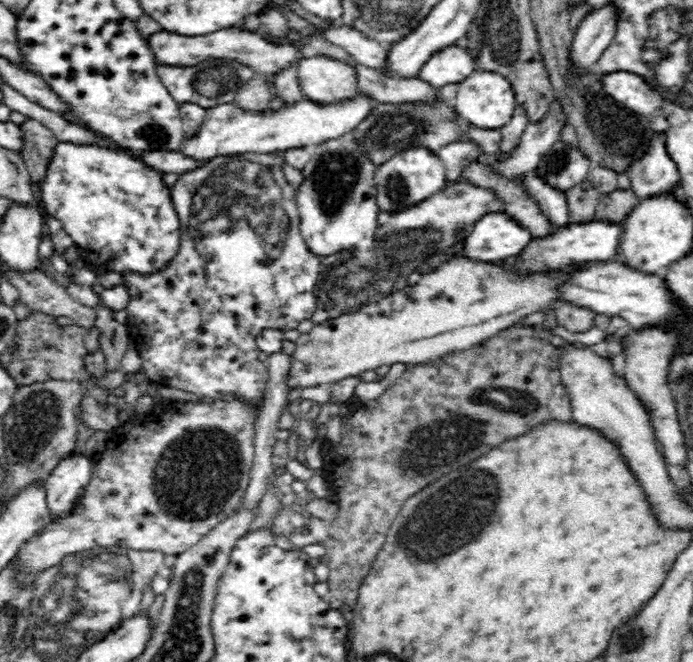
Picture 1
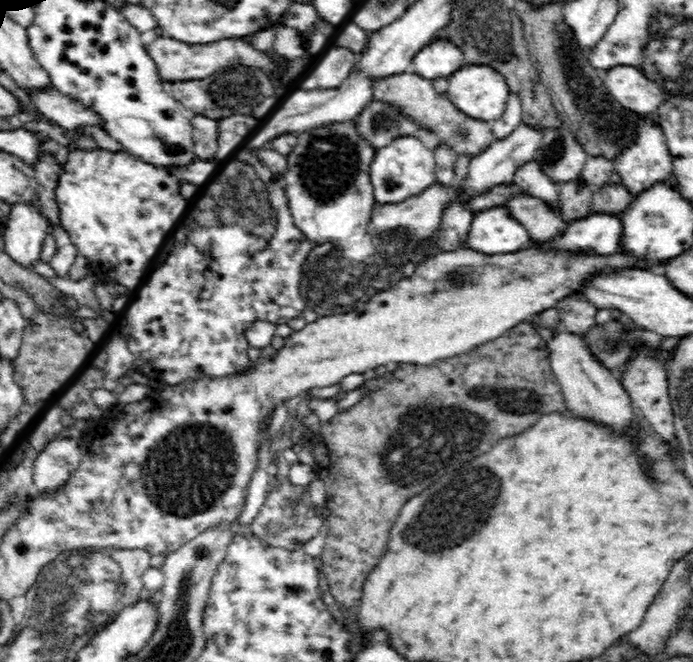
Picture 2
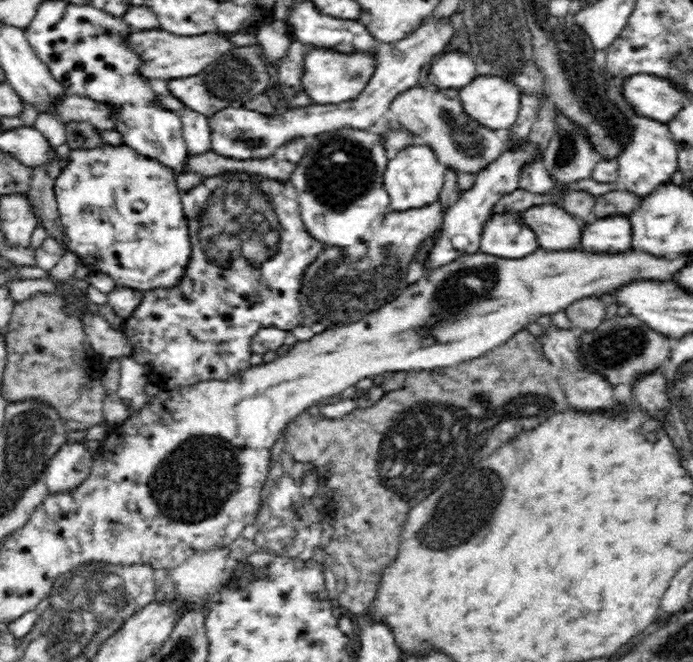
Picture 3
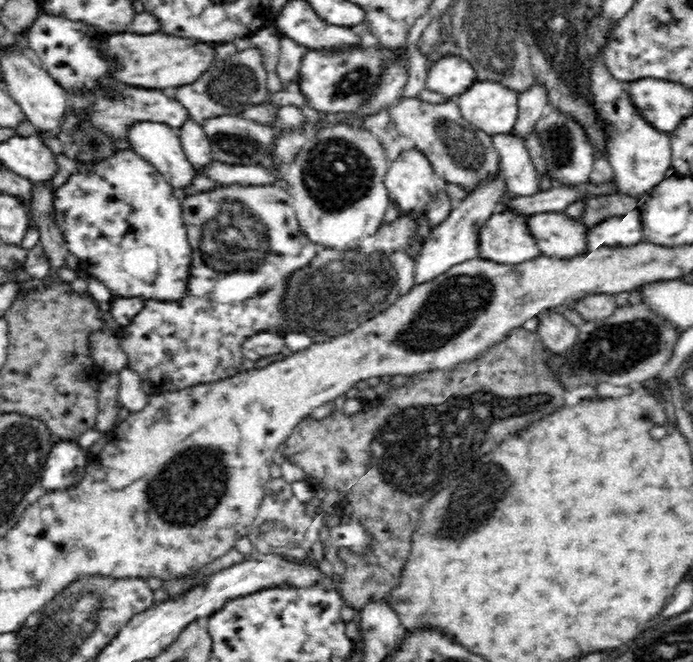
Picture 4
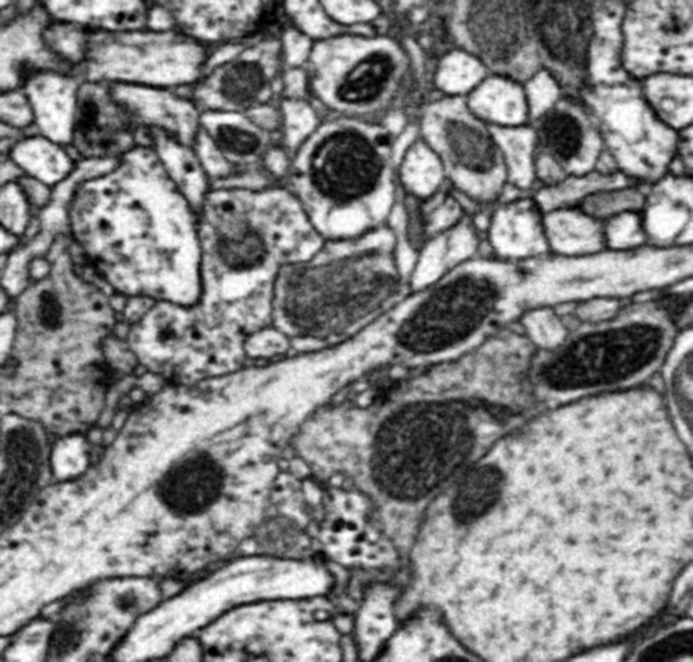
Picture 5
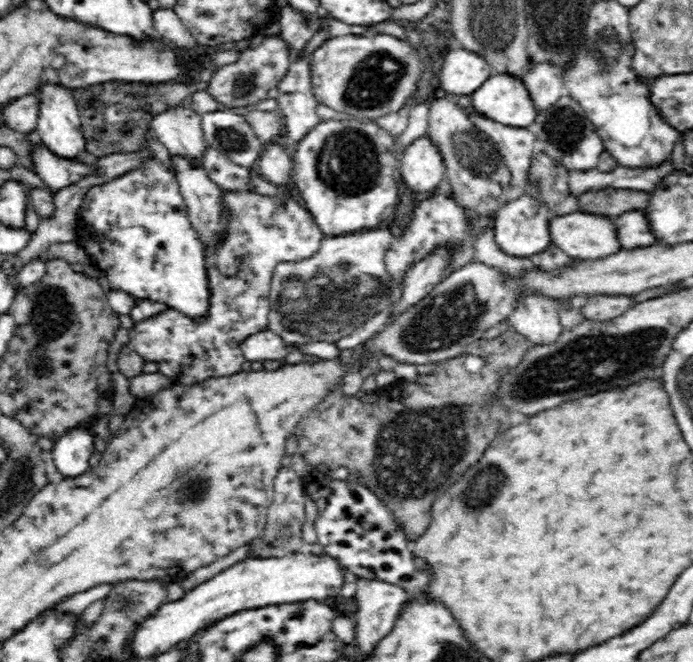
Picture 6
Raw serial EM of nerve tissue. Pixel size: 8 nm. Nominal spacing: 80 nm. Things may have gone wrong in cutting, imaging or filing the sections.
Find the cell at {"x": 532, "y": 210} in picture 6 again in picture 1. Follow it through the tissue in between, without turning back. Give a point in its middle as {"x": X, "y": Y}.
{"x": 498, "y": 237}

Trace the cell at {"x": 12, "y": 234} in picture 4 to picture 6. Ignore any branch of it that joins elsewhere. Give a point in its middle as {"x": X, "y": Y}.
{"x": 12, "y": 205}

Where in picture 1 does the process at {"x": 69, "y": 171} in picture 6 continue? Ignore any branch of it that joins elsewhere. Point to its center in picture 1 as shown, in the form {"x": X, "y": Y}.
{"x": 4, "y": 134}

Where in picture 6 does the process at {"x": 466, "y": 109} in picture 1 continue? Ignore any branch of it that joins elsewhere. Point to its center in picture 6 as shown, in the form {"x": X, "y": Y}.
{"x": 503, "y": 99}

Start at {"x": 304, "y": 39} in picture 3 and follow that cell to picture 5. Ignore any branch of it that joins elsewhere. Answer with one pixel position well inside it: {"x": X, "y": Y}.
{"x": 301, "y": 4}

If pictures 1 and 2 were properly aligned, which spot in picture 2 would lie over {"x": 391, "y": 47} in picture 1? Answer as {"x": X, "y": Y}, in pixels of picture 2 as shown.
{"x": 378, "y": 35}

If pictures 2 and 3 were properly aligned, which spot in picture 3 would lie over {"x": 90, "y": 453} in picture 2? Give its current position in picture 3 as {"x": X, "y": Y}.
{"x": 101, "y": 463}

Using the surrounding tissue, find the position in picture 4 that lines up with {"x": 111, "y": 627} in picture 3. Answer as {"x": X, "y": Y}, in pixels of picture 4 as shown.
{"x": 106, "y": 632}

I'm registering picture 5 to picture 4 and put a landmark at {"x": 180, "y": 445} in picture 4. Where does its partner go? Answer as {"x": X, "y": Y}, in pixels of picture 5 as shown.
{"x": 185, "y": 440}

